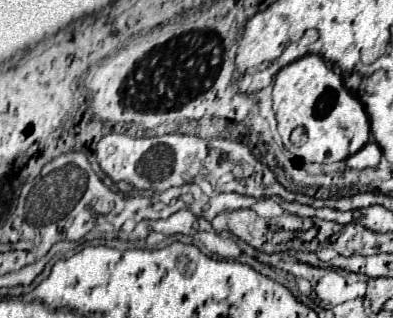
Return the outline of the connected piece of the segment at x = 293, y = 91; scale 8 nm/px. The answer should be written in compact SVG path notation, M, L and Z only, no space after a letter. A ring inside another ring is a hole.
M309 53L305 57L299 57L297 61L289 63L287 67L283 67L277 75L275 75L275 85L273 85L273 111L277 117L277 131L283 139L285 149L299 161L303 163L337 163L337 161L345 161L347 157L355 155L367 141L369 141L369 119L365 109L361 107L361 103L357 101L357 97L345 89L343 79L325 65L325 61L315 55ZM299 131L301 139L293 141L291 135Z

